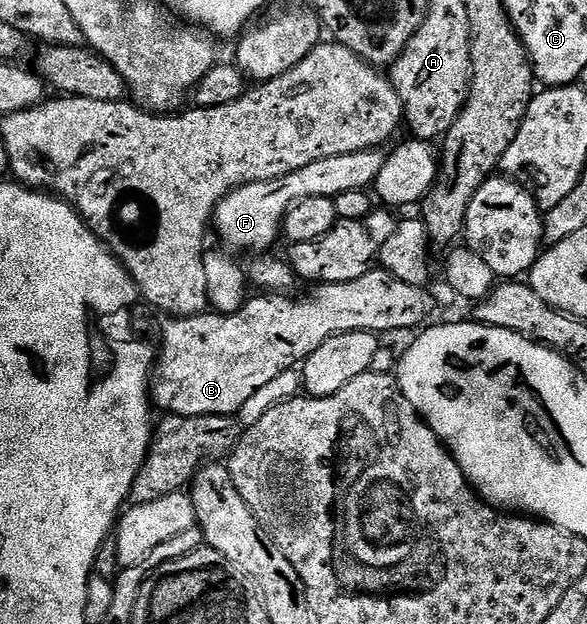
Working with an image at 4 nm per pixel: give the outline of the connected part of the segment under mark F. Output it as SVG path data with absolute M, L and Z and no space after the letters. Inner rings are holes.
M379 149L341 153L341 157L325 157L325 161L313 161L313 165L305 165L305 169L297 169L280 179L250 183L235 191L228 191L224 194L223 200L215 206L214 230L215 227L219 230L224 243L222 246L232 247L227 248L232 252L270 252L267 250L274 245L275 238L277 240L280 238L287 210L295 206L299 200L318 195L334 197L346 191L366 192L381 173L381 165L385 165L386 160L387 155Z

